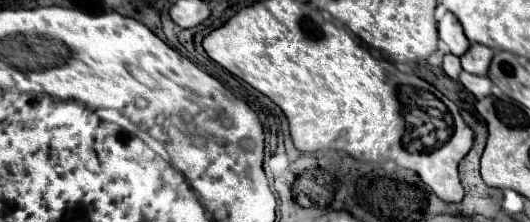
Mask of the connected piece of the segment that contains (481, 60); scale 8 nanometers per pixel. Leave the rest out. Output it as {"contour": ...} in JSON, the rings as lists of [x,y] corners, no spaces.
{"contour":[[[472,44],[470,50],[462,56],[462,68],[470,74],[486,76],[492,56],[494,54],[490,48],[486,48],[482,44]]]}

